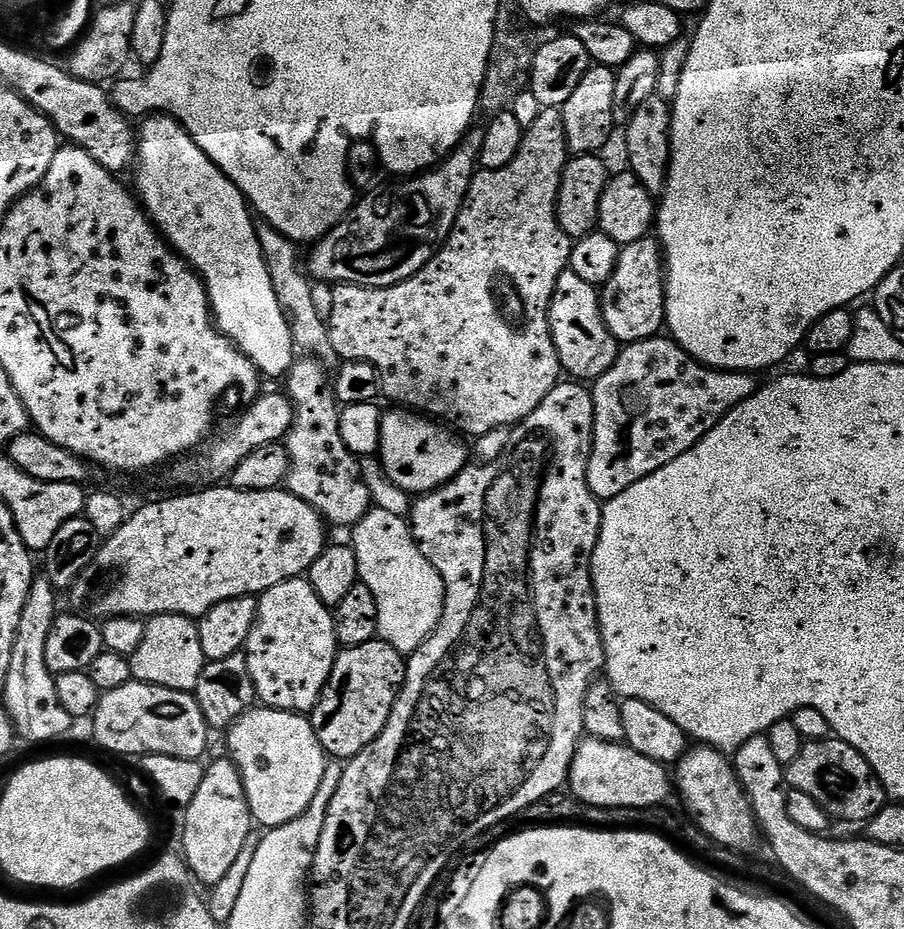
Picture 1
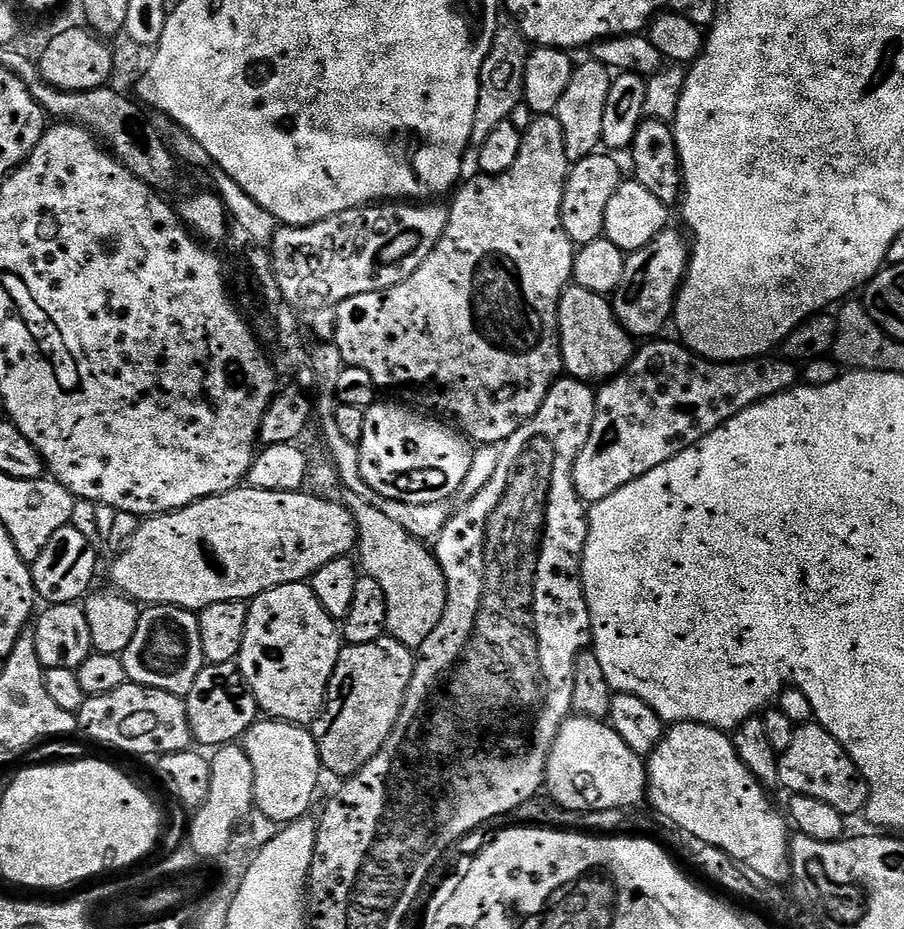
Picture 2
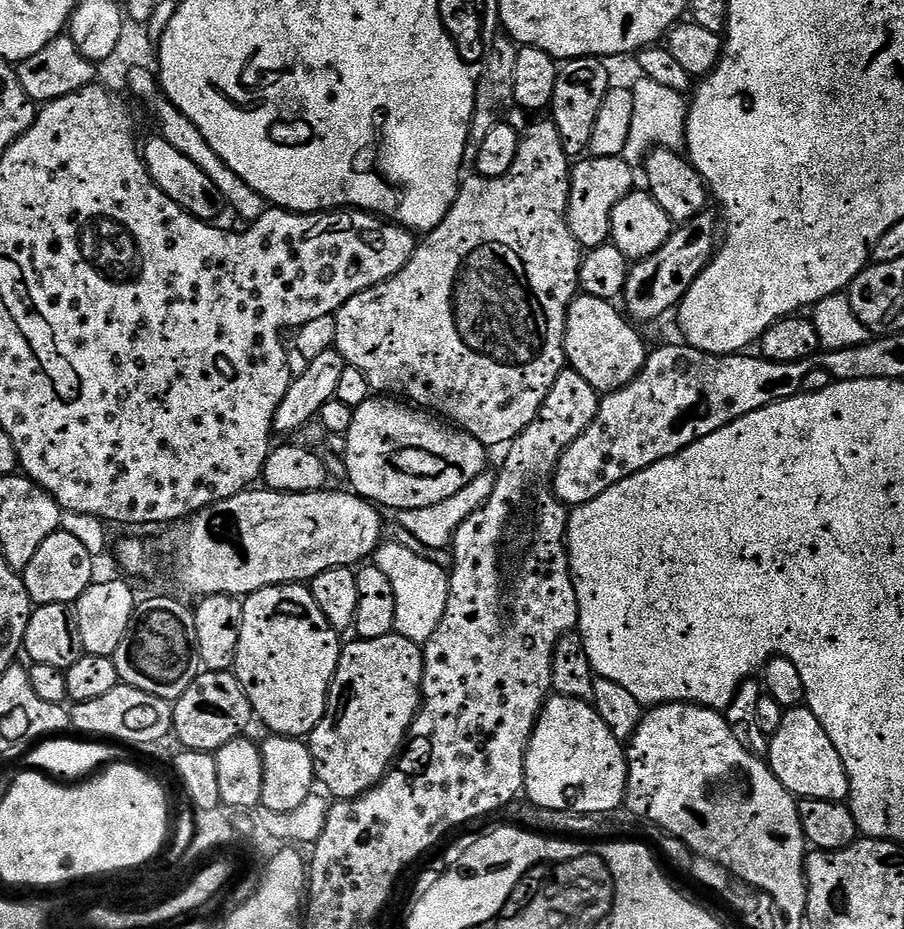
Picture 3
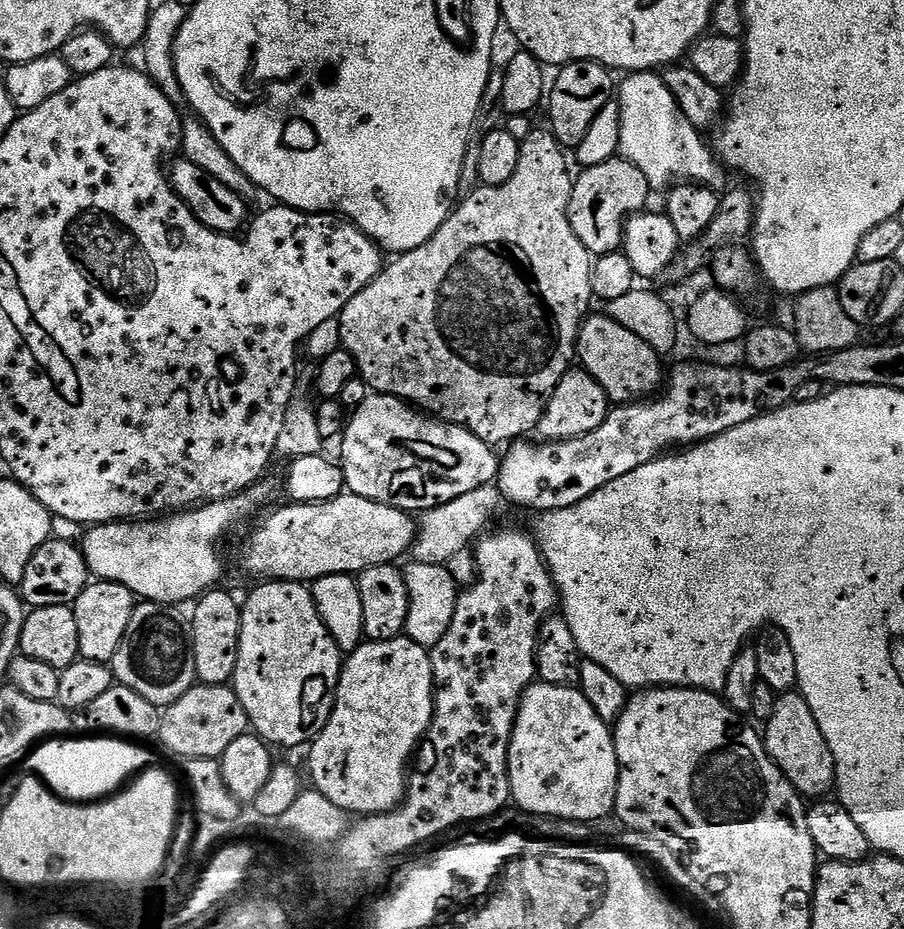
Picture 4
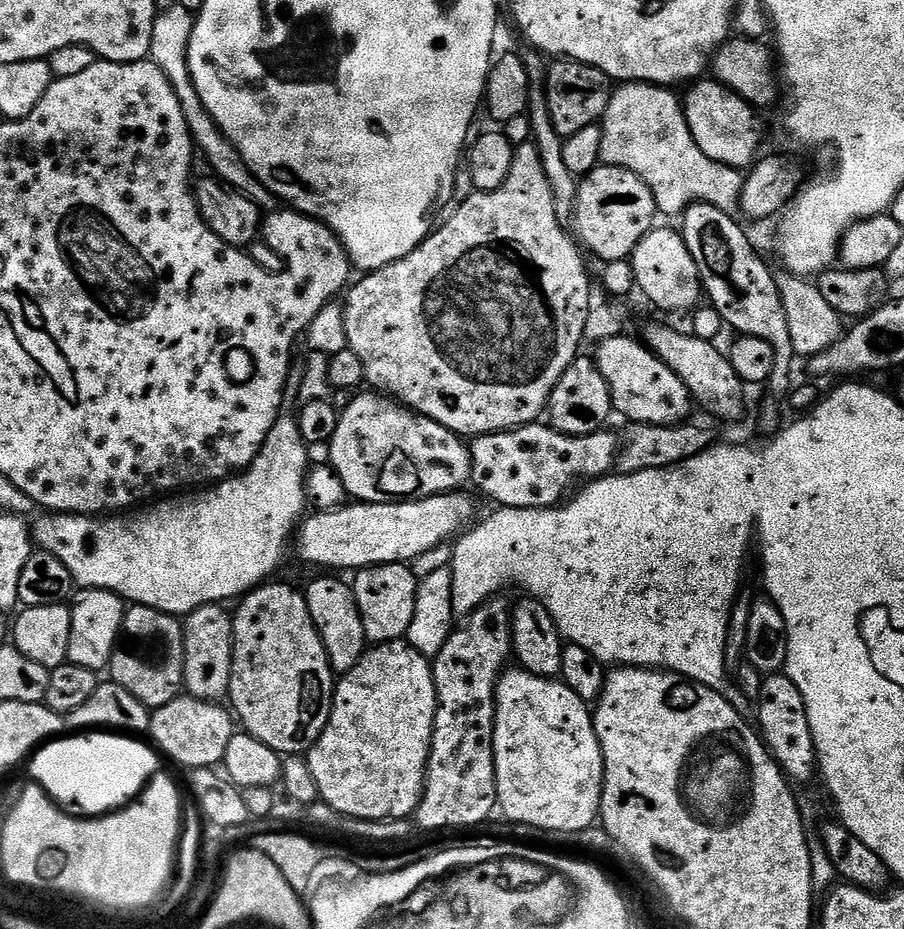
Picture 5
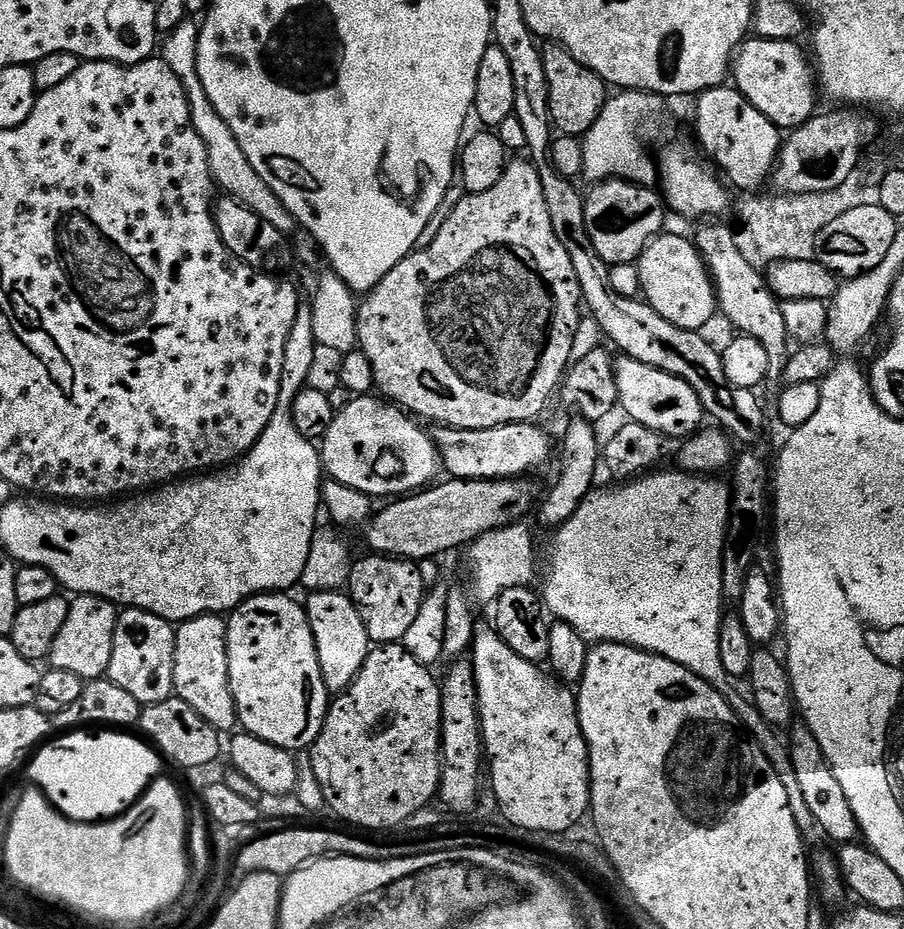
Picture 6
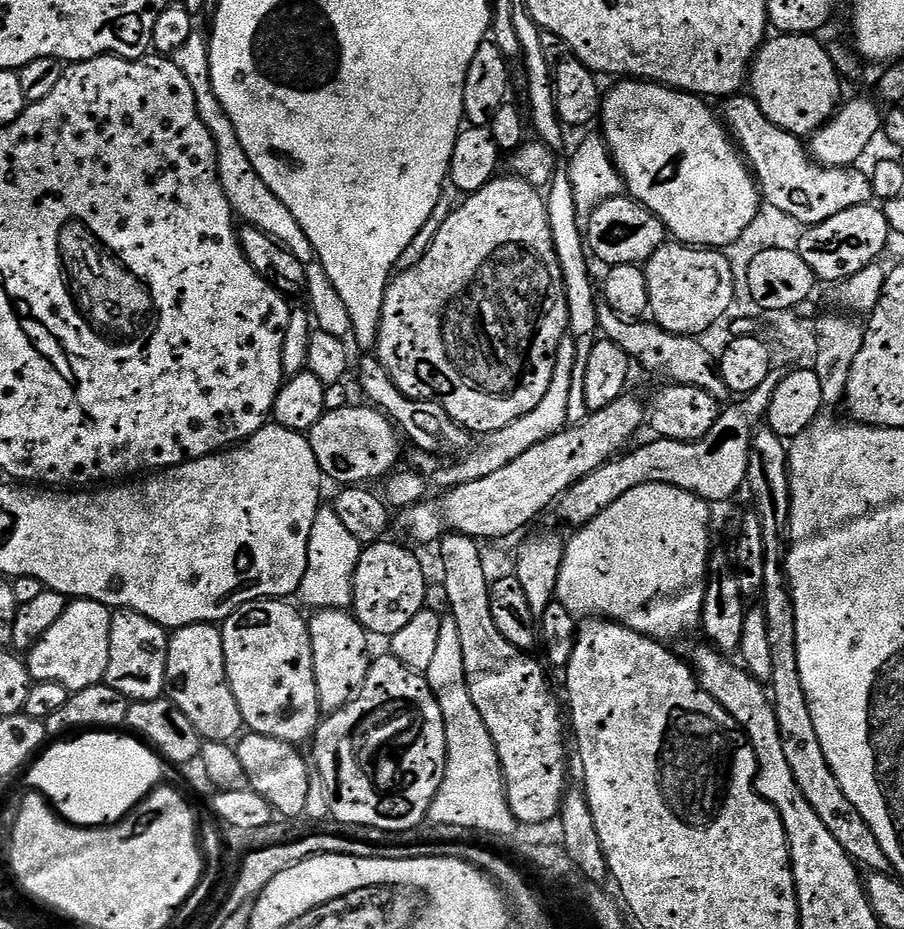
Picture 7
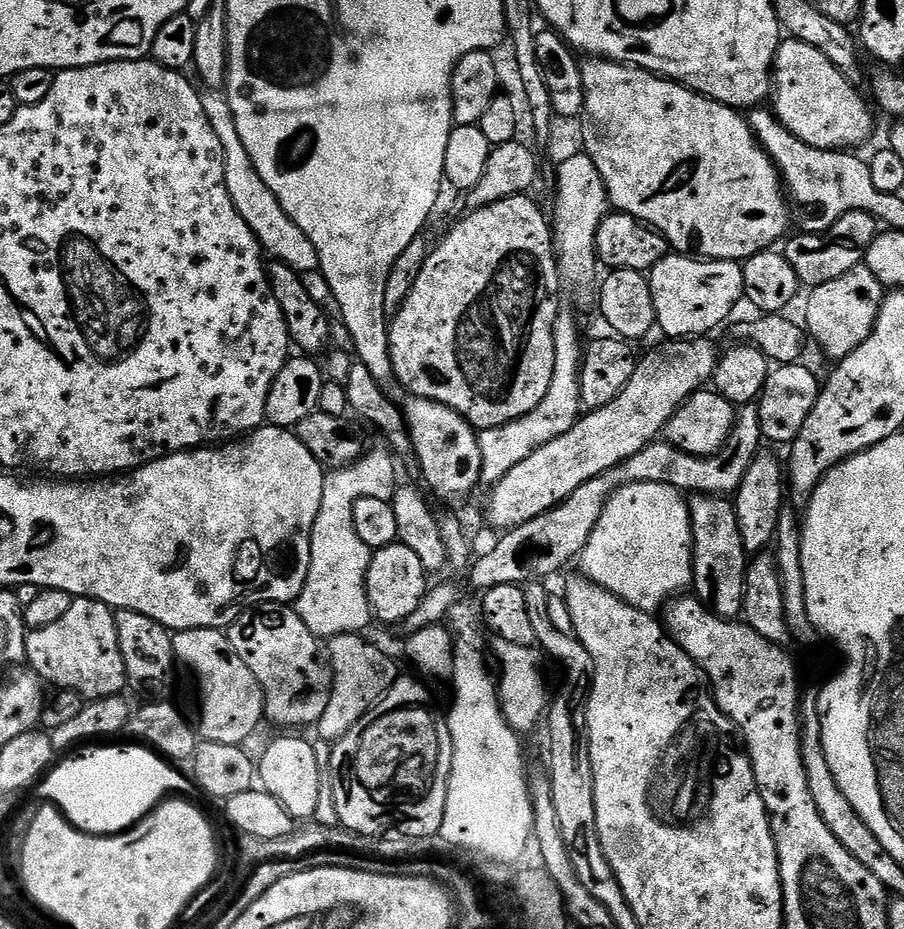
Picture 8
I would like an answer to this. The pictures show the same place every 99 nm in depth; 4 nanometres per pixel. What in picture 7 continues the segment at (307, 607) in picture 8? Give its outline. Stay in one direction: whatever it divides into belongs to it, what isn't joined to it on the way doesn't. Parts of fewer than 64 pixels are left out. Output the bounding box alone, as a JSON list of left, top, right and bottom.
[299,507,361,610]

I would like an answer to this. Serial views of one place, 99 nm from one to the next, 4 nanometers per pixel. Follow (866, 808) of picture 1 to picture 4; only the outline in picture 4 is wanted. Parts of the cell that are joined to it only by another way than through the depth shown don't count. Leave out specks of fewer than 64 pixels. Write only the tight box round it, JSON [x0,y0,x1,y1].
[762,691,835,798]

